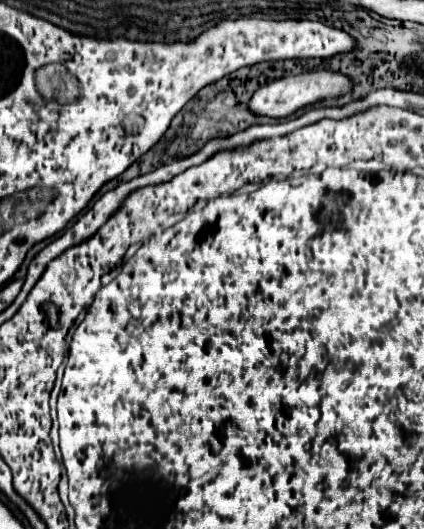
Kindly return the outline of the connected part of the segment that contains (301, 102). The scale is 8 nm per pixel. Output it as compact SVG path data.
M309 71L309 73L301 73L301 75L293 75L293 77L283 77L283 79L277 79L265 87L261 87L249 107L257 113L257 115L265 115L265 117L273 117L273 119L283 119L283 117L289 117L293 115L297 109L305 107L305 105L311 105L311 103L317 103L317 101L323 101L327 97L333 97L333 95L343 95L347 93L351 87L351 81L347 77L343 77L341 73L333 73L333 71Z

